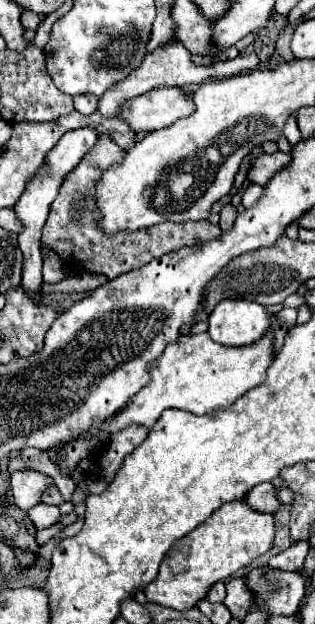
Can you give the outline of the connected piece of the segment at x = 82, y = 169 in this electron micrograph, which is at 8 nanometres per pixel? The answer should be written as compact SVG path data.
M100 136L94 148L82 158L82 164L70 172L70 180L62 184L62 192L58 192L58 200L50 206L50 216L46 220L46 228L42 232L42 244L46 244L50 250L54 250L62 260L74 262L80 268L88 272L98 272L108 276L108 280L130 272L158 256L164 256L172 250L178 250L182 246L192 246L200 240L212 240L220 236L220 226L214 226L206 220L200 222L162 222L154 228L144 228L142 232L120 232L114 236L106 236L106 232L98 232L94 228L94 220L98 220L98 210L94 204L94 188L100 180L102 172L110 164L122 162L124 150L110 140L110 136Z

